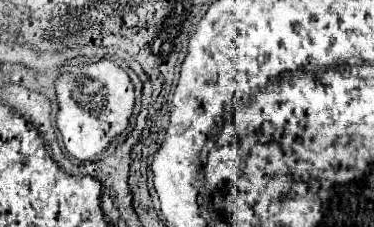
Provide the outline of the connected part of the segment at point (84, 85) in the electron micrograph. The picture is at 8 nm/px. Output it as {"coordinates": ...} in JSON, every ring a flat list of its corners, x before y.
{"coordinates":[[110,59,90,65,68,65,64,73,56,77,56,97,56,127,64,139,66,151,80,161,94,159,120,137,134,109,134,85,128,73]]}

